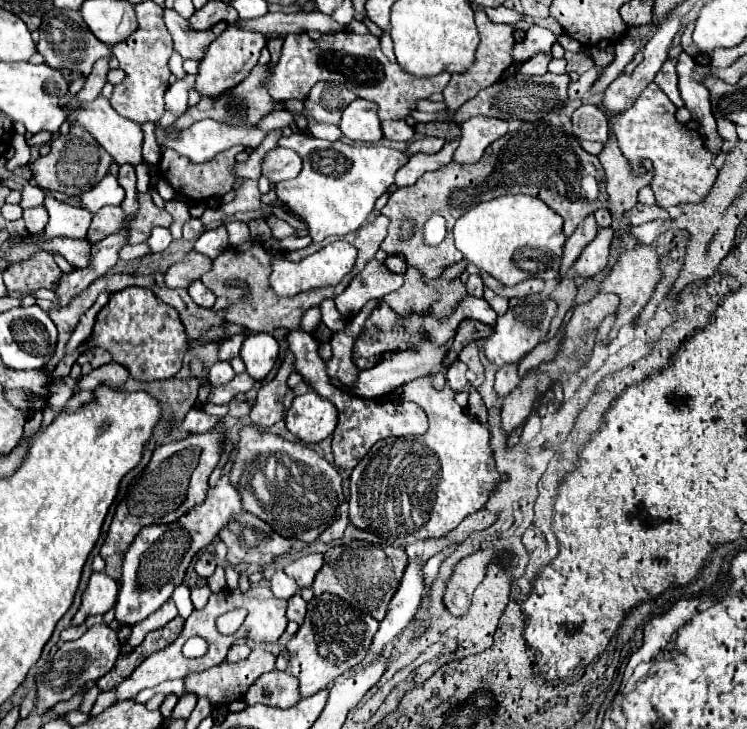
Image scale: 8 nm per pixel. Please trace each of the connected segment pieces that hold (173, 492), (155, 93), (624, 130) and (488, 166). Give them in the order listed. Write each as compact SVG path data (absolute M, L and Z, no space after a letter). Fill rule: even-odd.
M218 425L216 429L202 433L202 435L188 435L186 439L172 441L154 449L150 463L146 465L142 477L126 495L124 501L118 503L110 531L106 541L100 549L100 557L106 561L104 573L120 583L122 577L122 559L128 551L132 539L140 533L146 525L168 525L186 515L192 507L204 503L208 491L208 477L220 461L220 439L224 427Z
M154 1L138 3L136 15L138 15L138 31L130 35L126 41L112 47L112 55L120 61L120 69L126 73L126 77L120 85L114 85L110 105L130 121L158 123L164 113L164 93L168 89L168 77L170 77L168 59L174 51L172 37L164 27L162 7L158 7Z
M650 83L640 97L636 99L636 103L622 115L610 117L606 114L609 121L610 131L617 137L618 145L623 155L630 161L632 171L637 175L644 175L644 159L652 159L654 163L654 181L652 181L652 191L656 195L656 201L662 207L672 207L672 205L680 205L680 203L698 203L708 195L708 183L712 189L712 183L716 181L718 169L712 165L712 153L708 153L704 149L702 137L696 129L688 129L686 125L680 125L674 117L676 107L672 103L668 103L668 97L660 91L660 87L656 83Z
M542 127L534 131L510 131L500 139L496 139L492 147L488 147L480 163L464 165L464 163L450 161L448 165L432 173L424 173L414 185L396 189L390 195L386 207L382 209L382 215L390 219L390 225L388 225L388 235L382 241L380 249L386 255L404 255L408 265L420 269L428 281L434 281L444 273L446 267L462 261L460 251L454 247L454 237L452 237L454 223L478 203L496 199L500 195L514 195L514 193L540 197L548 207L552 207L564 219L566 237L574 233L576 225L586 215L602 207L608 207L604 169L598 157L588 155L580 147L574 135L566 133L560 127ZM432 215L442 215L446 219L446 229L448 229L444 241L436 247L424 245L424 223ZM404 217L416 223L416 231L408 241L398 239Z

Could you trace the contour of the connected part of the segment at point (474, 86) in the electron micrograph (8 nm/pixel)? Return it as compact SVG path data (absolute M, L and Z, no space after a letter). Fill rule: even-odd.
M482 9L476 11L476 27L478 27L478 35L480 35L480 45L476 49L474 65L460 75L452 75L448 87L444 89L444 101L446 101L448 109L452 109L452 111L456 111L460 105L464 105L468 99L472 99L484 87L490 87L504 73L504 69L508 69L512 63L510 53L512 53L512 45L514 45L514 35L512 35L514 29L504 23L502 25L492 23Z

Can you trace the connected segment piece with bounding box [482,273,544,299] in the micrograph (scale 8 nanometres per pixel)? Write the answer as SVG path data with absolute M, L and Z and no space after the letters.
M482 273L482 281L494 293L498 293L502 297L508 297L508 299L512 299L512 297L524 297L528 293L542 293L542 289L544 289L544 281L540 281L540 279L526 279L526 281L520 281L518 285L514 285L514 287L506 287L506 285L498 283L492 275Z

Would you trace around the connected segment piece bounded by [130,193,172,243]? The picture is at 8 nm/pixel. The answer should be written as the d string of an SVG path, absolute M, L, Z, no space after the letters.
M138 193L140 211L130 223L130 243L144 243L154 227L170 227L172 215L166 209L158 209L150 193Z

